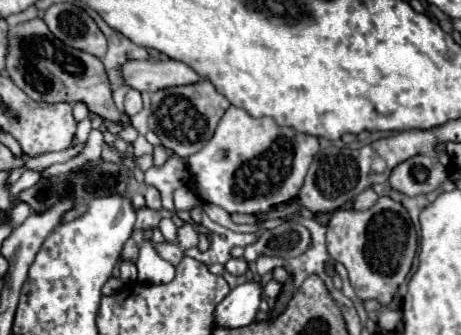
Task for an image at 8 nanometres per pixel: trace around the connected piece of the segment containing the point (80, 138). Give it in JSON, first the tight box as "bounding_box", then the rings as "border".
{"bounding_box":[72,118,90,146],"border":[[[86,118],[86,120],[82,120],[82,122],[78,124],[78,128],[76,128],[76,136],[72,138],[72,146],[84,142],[84,140],[88,138],[88,134],[90,134],[90,120]]]}

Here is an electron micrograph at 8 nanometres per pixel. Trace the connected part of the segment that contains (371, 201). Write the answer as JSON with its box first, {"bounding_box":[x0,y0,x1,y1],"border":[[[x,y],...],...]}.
{"bounding_box":[354,188,378,210],"border":[[[366,188],[364,192],[360,192],[356,198],[354,198],[354,208],[356,210],[368,210],[376,204],[378,200],[378,194],[372,190],[372,188]]]}

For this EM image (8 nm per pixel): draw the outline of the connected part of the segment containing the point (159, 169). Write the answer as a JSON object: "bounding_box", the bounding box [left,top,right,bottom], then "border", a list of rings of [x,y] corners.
{"bounding_box":[146,154,190,212],"border":[[[170,154],[164,166],[152,166],[146,170],[146,184],[152,184],[162,198],[164,210],[174,212],[174,202],[172,194],[178,186],[190,182],[190,172],[186,166],[186,160],[180,158],[178,154]]]}

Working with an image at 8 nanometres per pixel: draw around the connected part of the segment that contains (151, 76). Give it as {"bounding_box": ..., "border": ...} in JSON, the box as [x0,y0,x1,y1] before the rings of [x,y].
{"bounding_box":[122,60,202,92],"border":[[[130,60],[122,66],[124,82],[138,92],[156,92],[170,86],[196,84],[202,80],[188,64],[180,60]]]}

